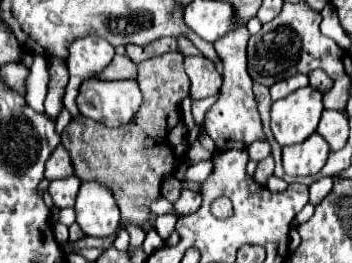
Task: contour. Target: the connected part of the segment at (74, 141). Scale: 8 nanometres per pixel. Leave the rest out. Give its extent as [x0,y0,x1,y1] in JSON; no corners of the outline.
[62,52,190,232]

